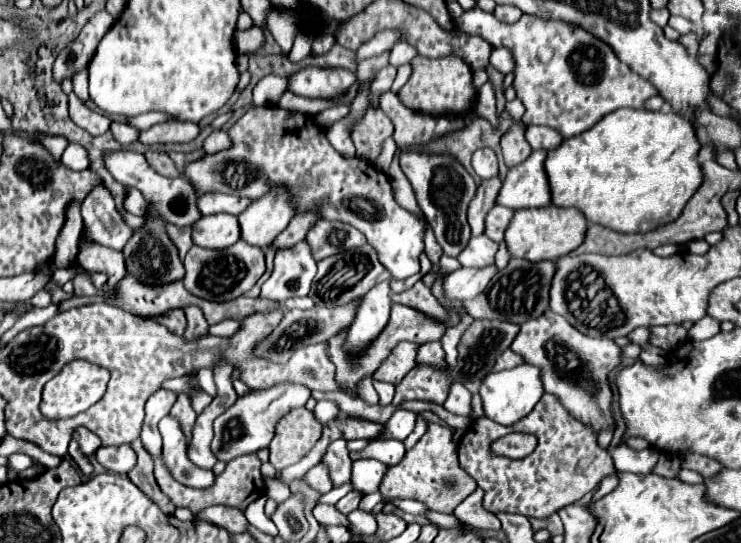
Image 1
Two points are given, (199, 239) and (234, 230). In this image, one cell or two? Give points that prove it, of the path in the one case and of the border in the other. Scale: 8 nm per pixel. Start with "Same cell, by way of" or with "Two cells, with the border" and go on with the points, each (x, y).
Same cell, by way of (225, 230), (232, 227)

